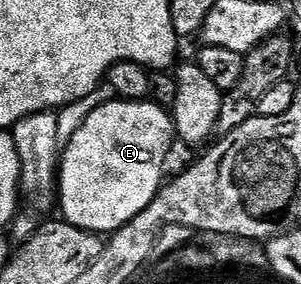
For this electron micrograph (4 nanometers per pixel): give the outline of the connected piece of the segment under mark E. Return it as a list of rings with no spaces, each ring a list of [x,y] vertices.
[[[113,99],[109,104],[92,110],[88,118],[72,134],[60,156],[60,175],[57,195],[60,197],[60,212],[66,223],[83,228],[85,232],[113,234],[122,228],[140,210],[144,210],[156,198],[164,183],[162,171],[170,156],[170,147],[176,144],[176,133],[171,113],[160,105],[145,100]]]

